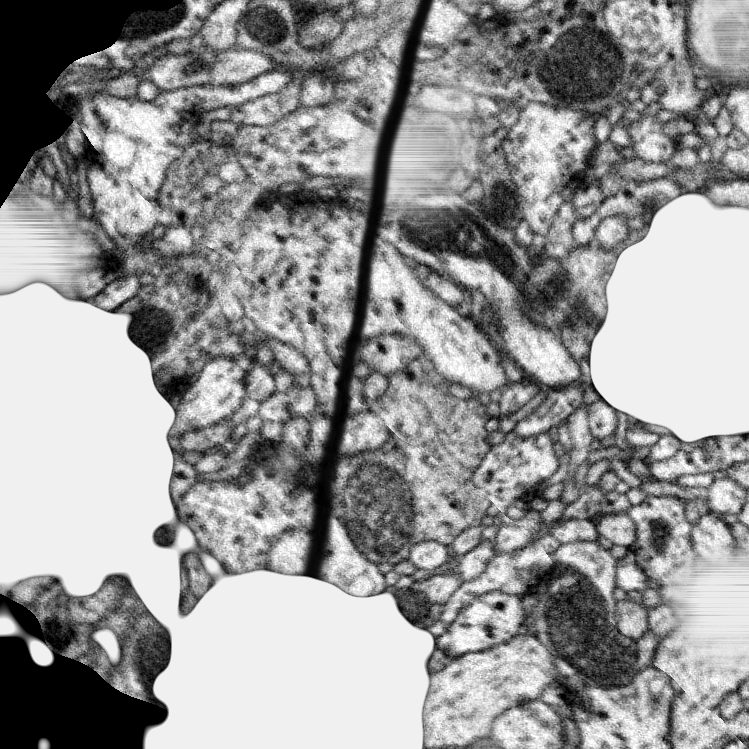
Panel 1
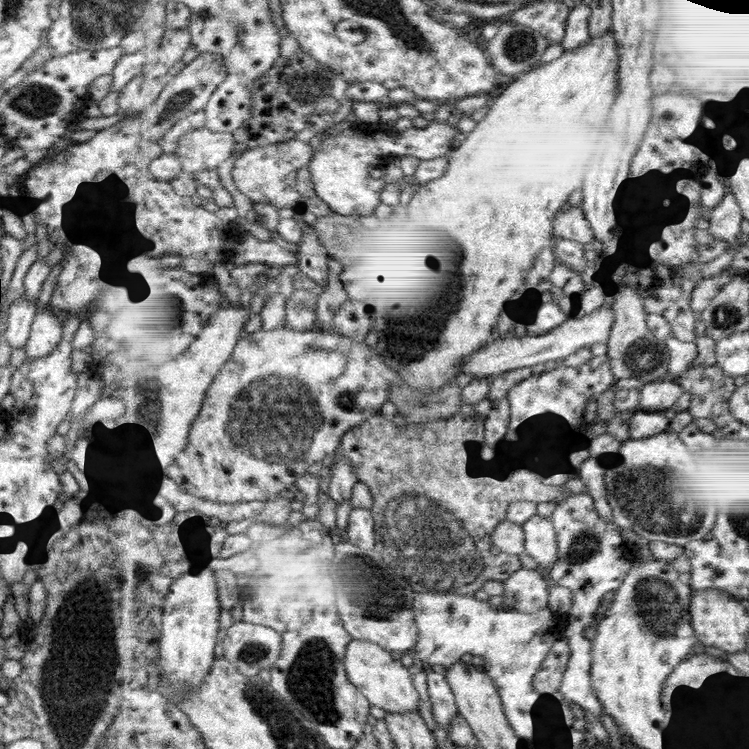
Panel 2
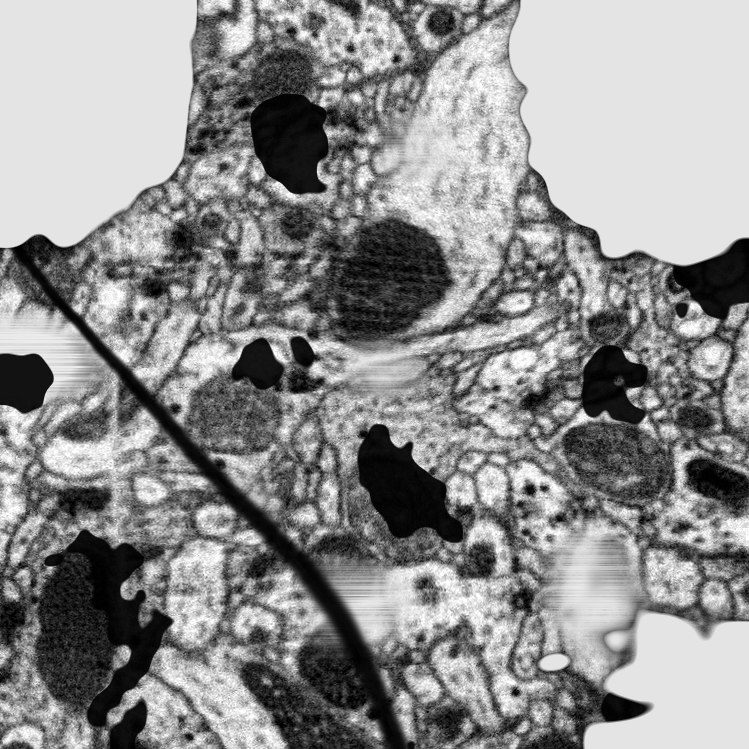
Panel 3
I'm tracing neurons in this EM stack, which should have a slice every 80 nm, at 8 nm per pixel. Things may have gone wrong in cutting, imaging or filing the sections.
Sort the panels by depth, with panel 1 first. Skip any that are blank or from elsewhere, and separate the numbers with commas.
1, 3, 2

